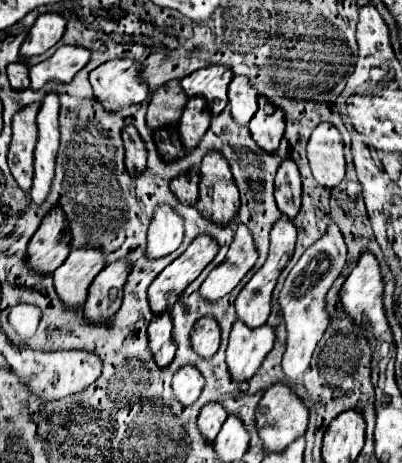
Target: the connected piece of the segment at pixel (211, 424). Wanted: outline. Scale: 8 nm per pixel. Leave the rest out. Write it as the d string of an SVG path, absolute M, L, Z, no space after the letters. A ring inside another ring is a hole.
M210 402L200 410L198 428L200 428L200 432L202 432L202 436L206 438L208 444L212 444L216 440L216 434L220 432L226 418L228 418L226 410L216 402Z

